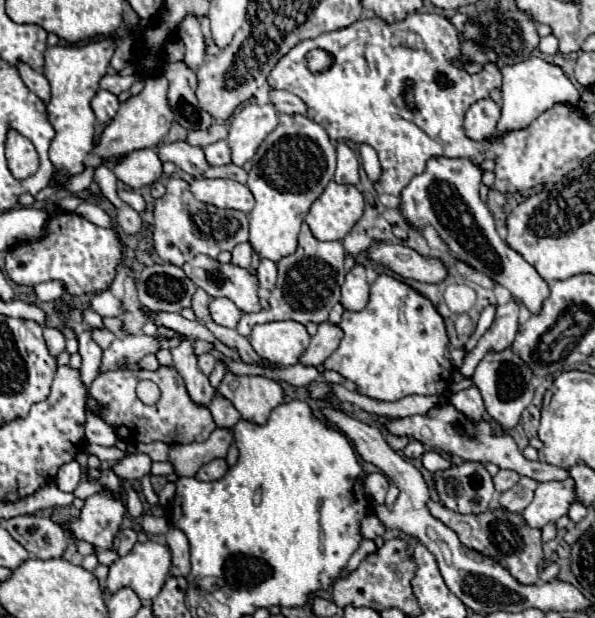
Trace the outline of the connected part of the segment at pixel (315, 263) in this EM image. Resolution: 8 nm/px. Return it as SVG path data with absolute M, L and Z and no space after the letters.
M302 224L298 250L278 262L278 284L270 296L270 308L256 314L244 314L236 326L238 334L250 336L254 324L264 324L272 320L296 320L300 324L322 324L328 320L328 312L340 300L340 284L344 282L344 248L342 242L320 242L312 236L310 228Z

